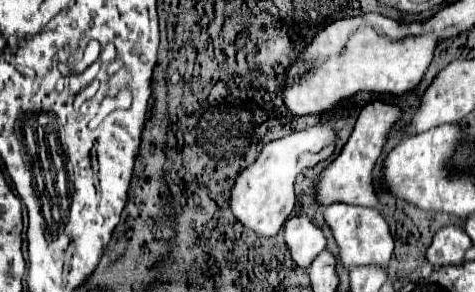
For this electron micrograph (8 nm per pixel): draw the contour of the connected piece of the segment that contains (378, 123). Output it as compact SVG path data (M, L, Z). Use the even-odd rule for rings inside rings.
M371 101L361 109L355 129L353 129L349 141L345 143L345 147L341 149L339 157L333 163L329 163L315 181L313 195L319 205L327 207L337 201L351 203L351 205L363 205L363 207L377 205L377 195L375 195L373 183L371 183L371 169L383 151L383 145L387 141L391 127L395 125L395 121L399 117L401 117L401 109L397 105L389 105L383 101Z

